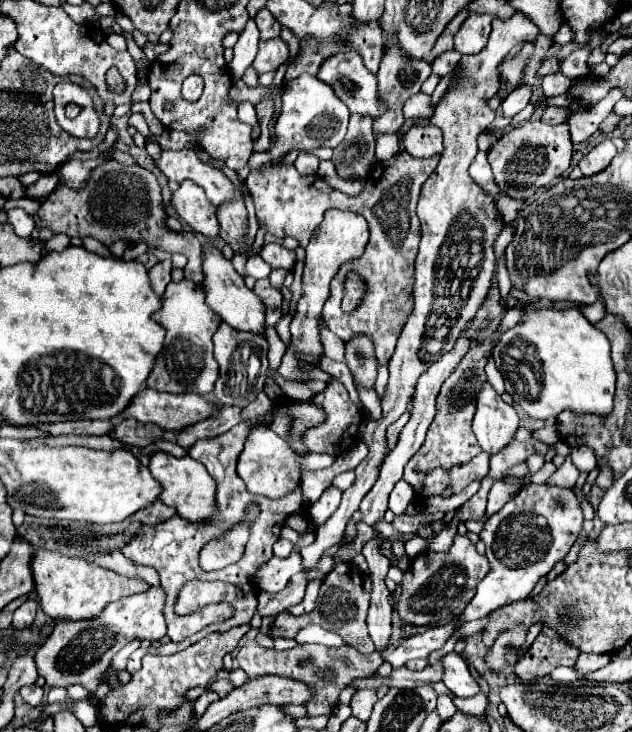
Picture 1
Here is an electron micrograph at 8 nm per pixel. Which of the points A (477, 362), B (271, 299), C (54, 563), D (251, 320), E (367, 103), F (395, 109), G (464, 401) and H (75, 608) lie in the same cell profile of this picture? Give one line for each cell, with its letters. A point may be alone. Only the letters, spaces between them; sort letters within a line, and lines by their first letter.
A G
B
C H
D
E
F

